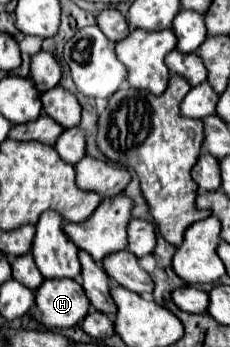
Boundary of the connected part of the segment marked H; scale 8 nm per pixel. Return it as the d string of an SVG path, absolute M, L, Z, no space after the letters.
M43 280L35 290L35 304L41 314L33 314L33 318L49 330L71 328L89 310L89 300L75 280Z

